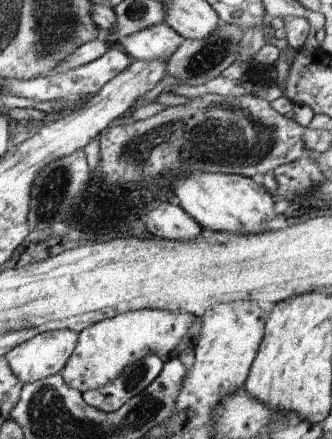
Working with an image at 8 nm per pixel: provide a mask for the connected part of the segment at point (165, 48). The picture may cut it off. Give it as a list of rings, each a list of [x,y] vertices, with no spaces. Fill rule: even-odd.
[[[164,22],[126,36],[118,45],[133,60],[162,59],[162,61],[168,61],[185,40],[185,37]]]

